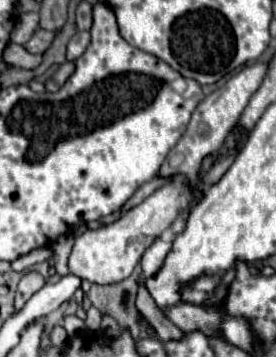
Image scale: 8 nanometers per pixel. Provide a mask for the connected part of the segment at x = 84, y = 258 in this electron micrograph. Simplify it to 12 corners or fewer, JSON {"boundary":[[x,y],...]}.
{"boundary":[[176,174],[120,220],[80,234],[70,272],[128,278],[192,202]]}

